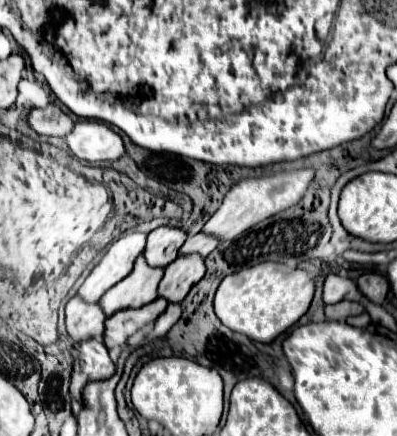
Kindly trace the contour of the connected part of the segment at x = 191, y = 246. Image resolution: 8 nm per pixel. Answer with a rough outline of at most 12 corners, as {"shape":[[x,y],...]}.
{"shape":[[208,235],[188,237],[178,255],[198,253],[206,257],[218,247],[218,239]]}

